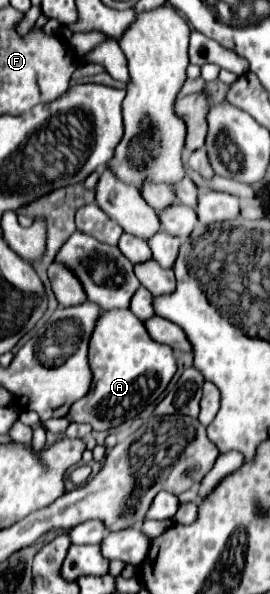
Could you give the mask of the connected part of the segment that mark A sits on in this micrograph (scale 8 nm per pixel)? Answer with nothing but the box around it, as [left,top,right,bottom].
[66,310,176,430]

